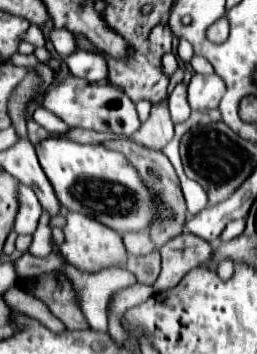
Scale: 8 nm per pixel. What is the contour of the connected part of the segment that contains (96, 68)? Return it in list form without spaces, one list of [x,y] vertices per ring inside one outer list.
[[[76,50],[72,56],[66,58],[66,64],[74,76],[84,78],[88,82],[100,82],[108,78],[108,68],[106,68],[108,62],[102,54]]]

